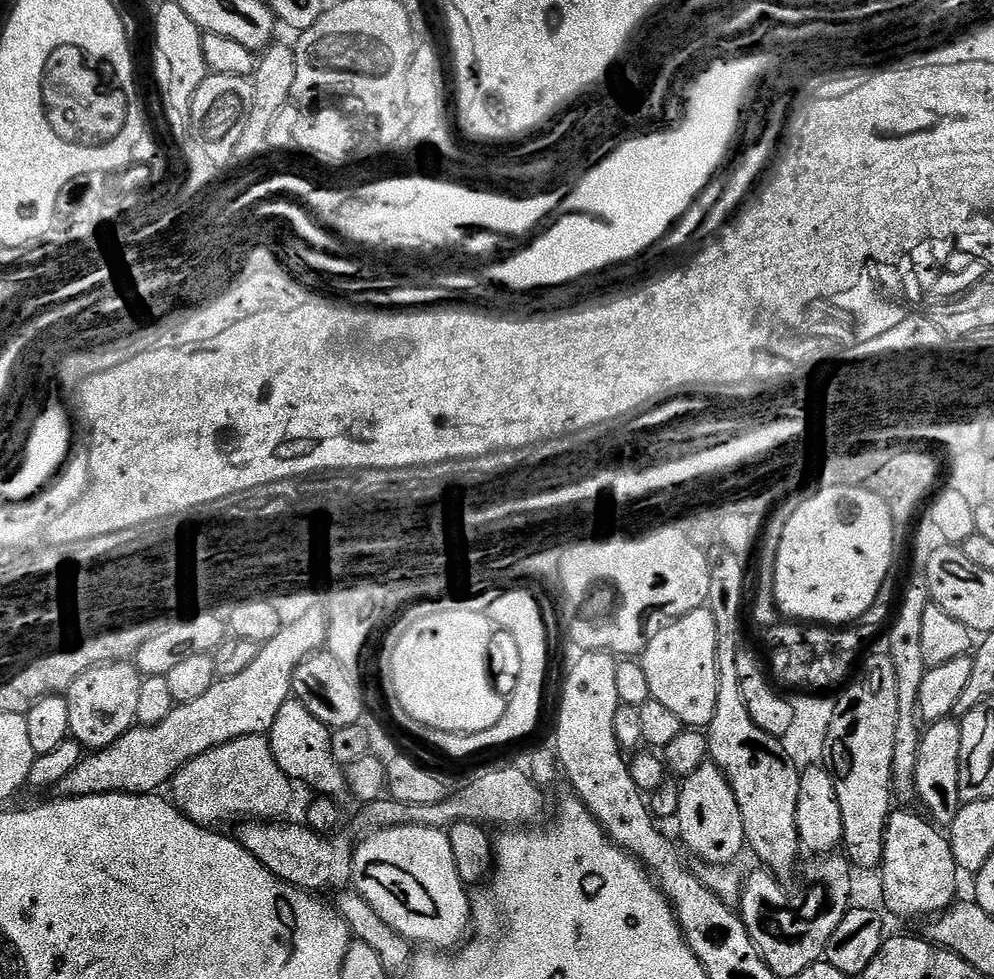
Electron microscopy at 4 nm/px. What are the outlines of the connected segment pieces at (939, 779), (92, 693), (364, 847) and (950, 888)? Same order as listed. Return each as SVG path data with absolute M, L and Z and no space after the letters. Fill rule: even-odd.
M955 719L936 720L923 729L916 763L914 789L916 788L921 802L924 803L923 811L940 826L951 826L954 818L958 818L958 810L962 803L958 790L961 754L962 730Z
M104 663L87 669L66 693L70 706L70 736L88 750L99 750L118 742L136 724L138 690L142 673L135 663Z
M411 824L382 828L368 835L372 836L366 837L361 844L357 843L352 854L352 884L355 891L366 898L374 910L378 910L378 918L382 918L386 926L398 930L398 934L402 934L413 945L424 944L420 946L432 950L459 949L470 936L472 901L464 879L458 874L447 831Z
M896 810L888 817L884 835L884 863L880 865L878 875L880 888L884 891L884 904L894 915L931 918L945 908L951 908L957 899L958 869L947 835L917 812Z

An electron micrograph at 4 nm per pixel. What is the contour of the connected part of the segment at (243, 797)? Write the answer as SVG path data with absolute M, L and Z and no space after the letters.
M267 735L243 736L237 740L226 742L217 748L206 750L198 758L186 762L182 770L178 770L170 781L171 799L177 808L184 813L188 819L196 824L205 826L224 826L227 820L239 821L241 818L255 818L265 822L276 822L292 808L293 781L278 766L278 762L272 753L272 745Z

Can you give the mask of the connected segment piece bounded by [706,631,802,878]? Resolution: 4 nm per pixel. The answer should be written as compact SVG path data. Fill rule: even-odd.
M737 631L720 632L716 664L719 666L718 703L706 732L709 757L719 765L731 782L742 814L744 839L757 858L778 878L785 878L802 852L796 826L800 769L790 759L781 739L762 730L746 710L738 683L737 654L740 651Z

